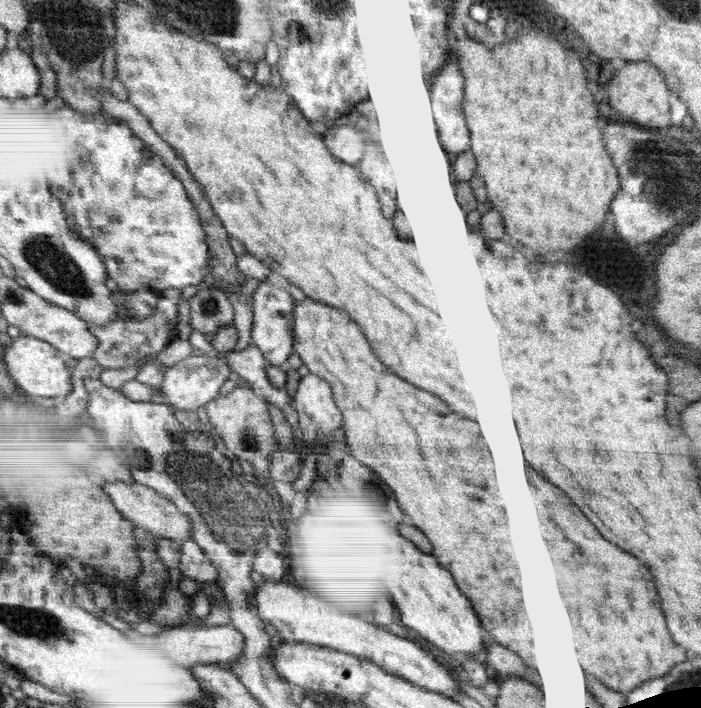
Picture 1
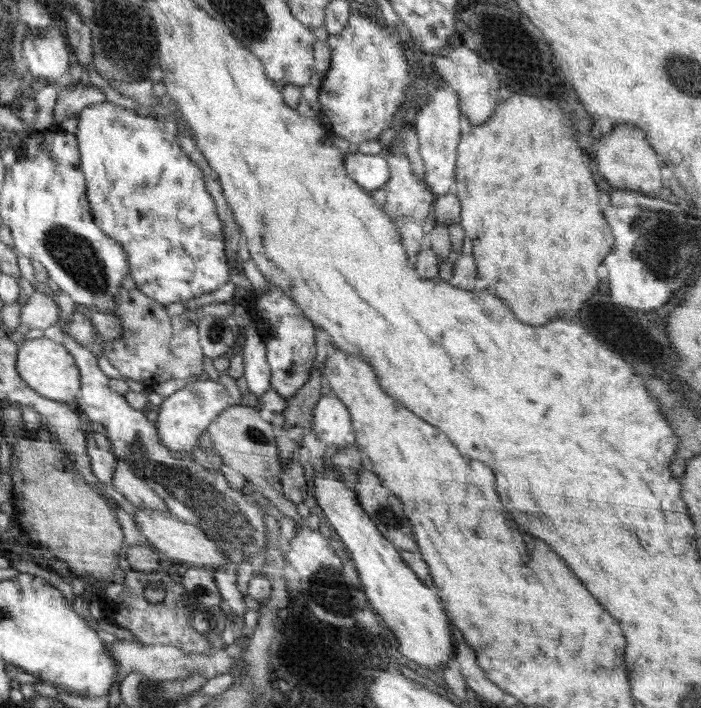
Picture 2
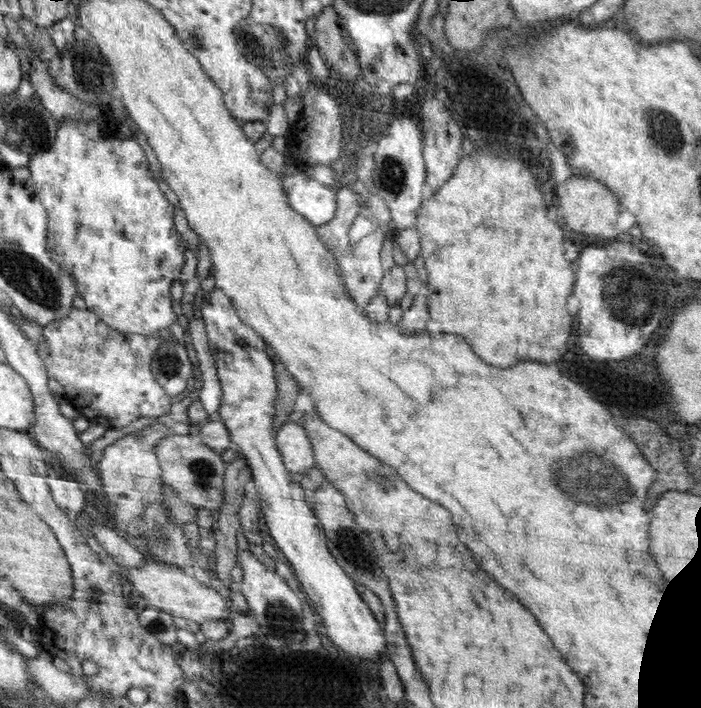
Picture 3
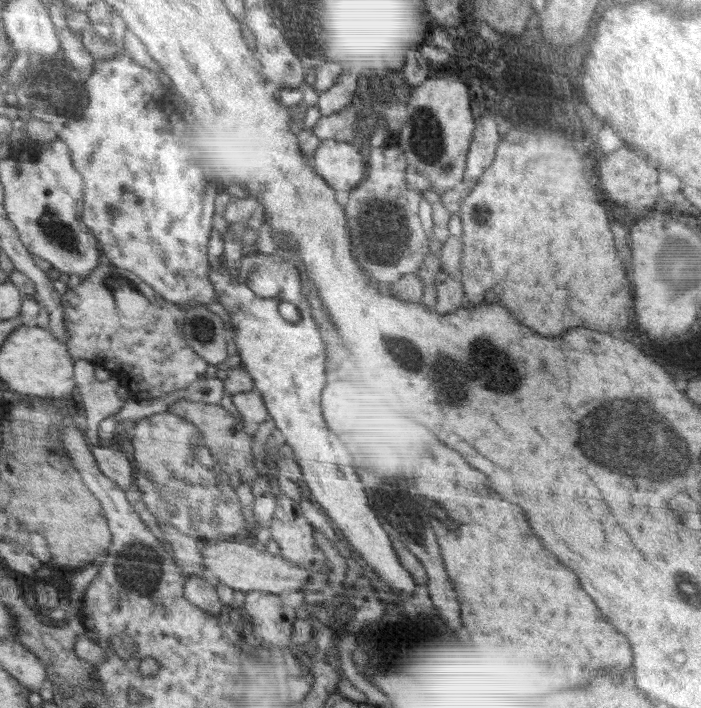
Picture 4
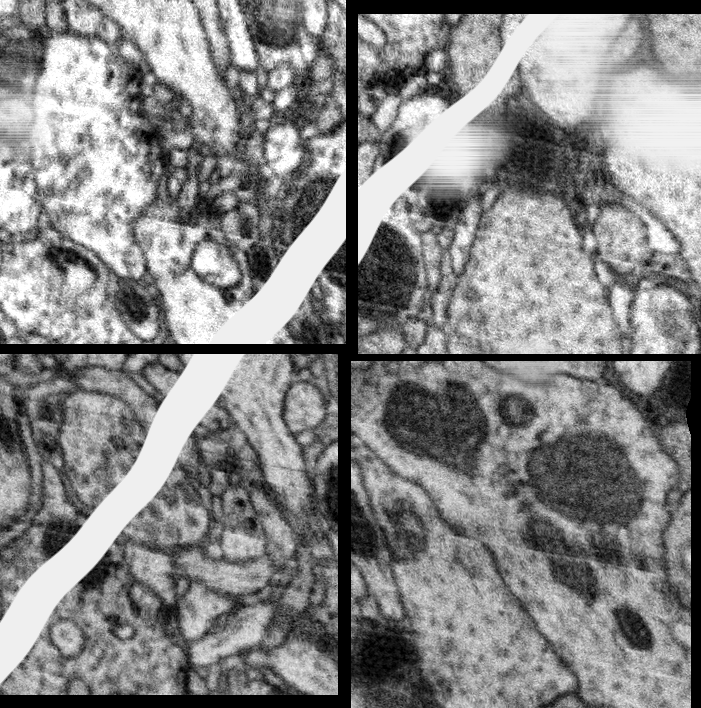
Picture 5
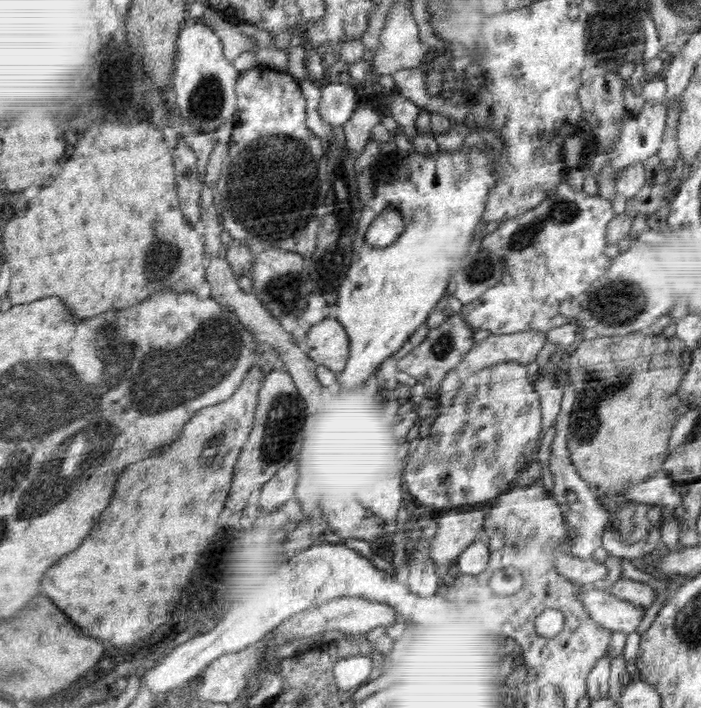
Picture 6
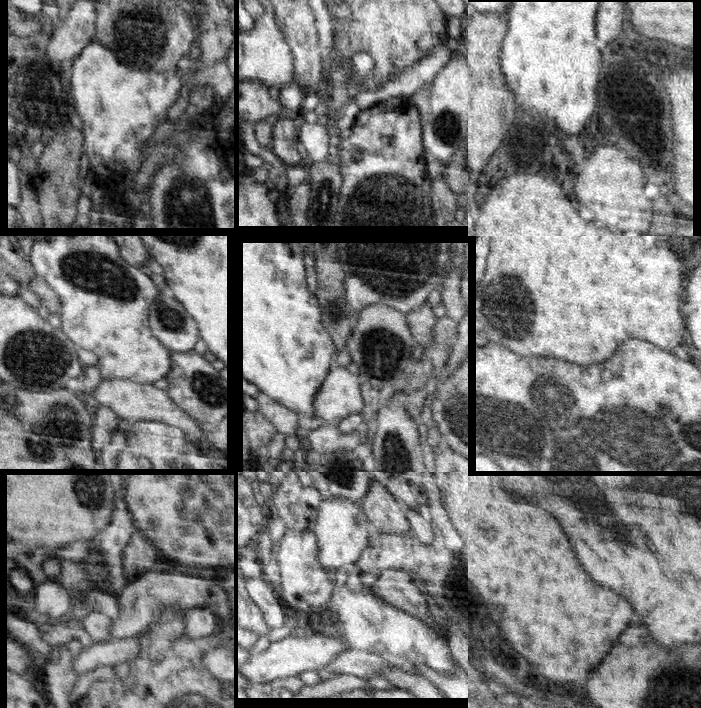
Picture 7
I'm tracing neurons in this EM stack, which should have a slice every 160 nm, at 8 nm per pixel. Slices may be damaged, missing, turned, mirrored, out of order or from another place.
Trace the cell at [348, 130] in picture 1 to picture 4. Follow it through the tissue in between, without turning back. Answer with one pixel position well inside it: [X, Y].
[339, 163]

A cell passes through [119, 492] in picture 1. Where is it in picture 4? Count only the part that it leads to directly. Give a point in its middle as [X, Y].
[246, 569]

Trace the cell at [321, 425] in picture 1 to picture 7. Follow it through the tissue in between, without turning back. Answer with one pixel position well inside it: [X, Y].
[342, 397]

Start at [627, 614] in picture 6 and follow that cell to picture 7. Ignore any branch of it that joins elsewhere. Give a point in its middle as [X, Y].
[120, 651]

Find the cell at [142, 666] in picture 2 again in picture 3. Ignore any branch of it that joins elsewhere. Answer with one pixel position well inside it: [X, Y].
[61, 687]

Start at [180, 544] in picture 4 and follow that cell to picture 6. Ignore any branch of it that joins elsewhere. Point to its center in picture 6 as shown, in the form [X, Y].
[458, 527]

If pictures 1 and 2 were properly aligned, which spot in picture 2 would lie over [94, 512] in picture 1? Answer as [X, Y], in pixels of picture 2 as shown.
[97, 520]

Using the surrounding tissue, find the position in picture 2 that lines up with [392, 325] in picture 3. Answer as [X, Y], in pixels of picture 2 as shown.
[433, 289]

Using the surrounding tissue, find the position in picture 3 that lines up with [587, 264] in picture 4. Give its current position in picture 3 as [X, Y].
[546, 302]

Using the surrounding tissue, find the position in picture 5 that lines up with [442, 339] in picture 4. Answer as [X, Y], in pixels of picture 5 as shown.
[410, 372]

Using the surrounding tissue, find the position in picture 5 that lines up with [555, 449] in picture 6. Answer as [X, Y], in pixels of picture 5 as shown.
[40, 478]

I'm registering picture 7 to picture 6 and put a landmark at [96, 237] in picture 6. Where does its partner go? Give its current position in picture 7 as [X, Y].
[571, 278]

